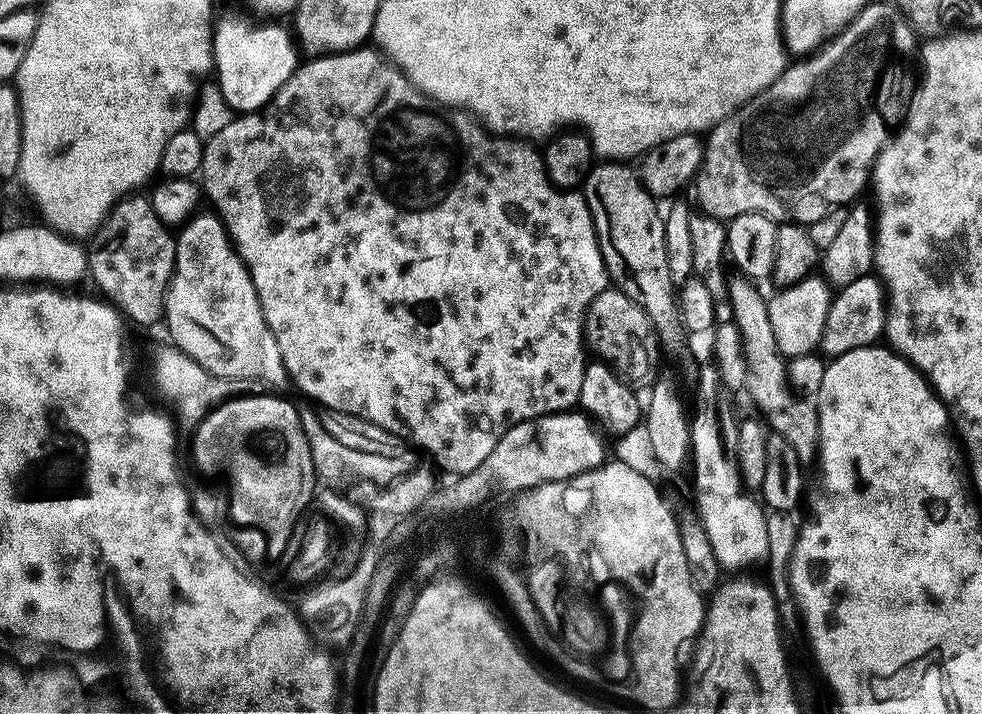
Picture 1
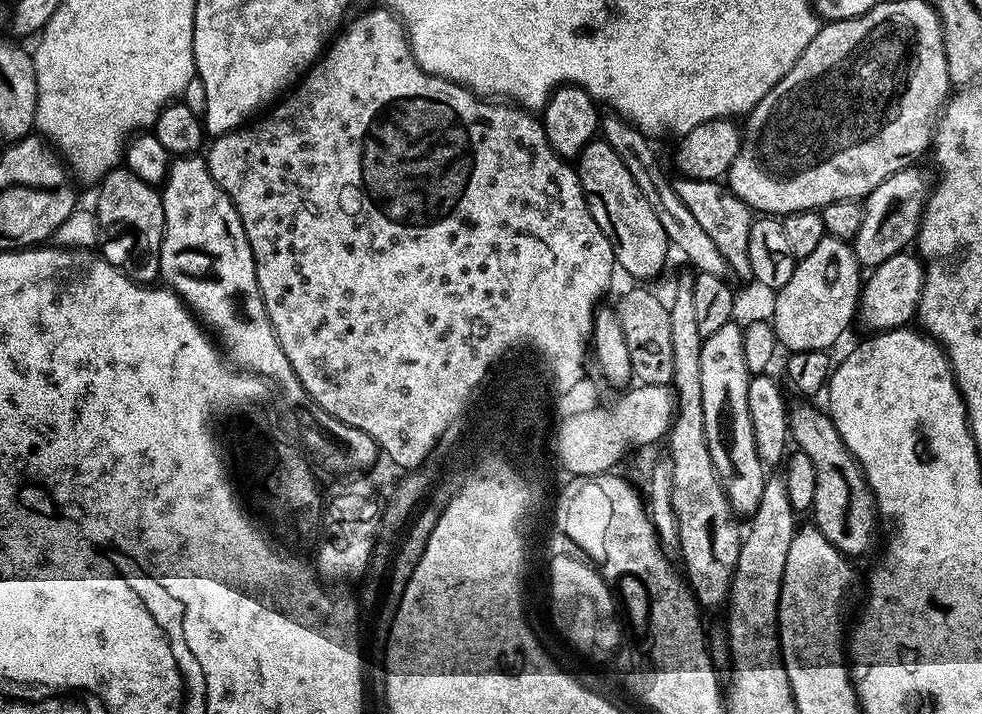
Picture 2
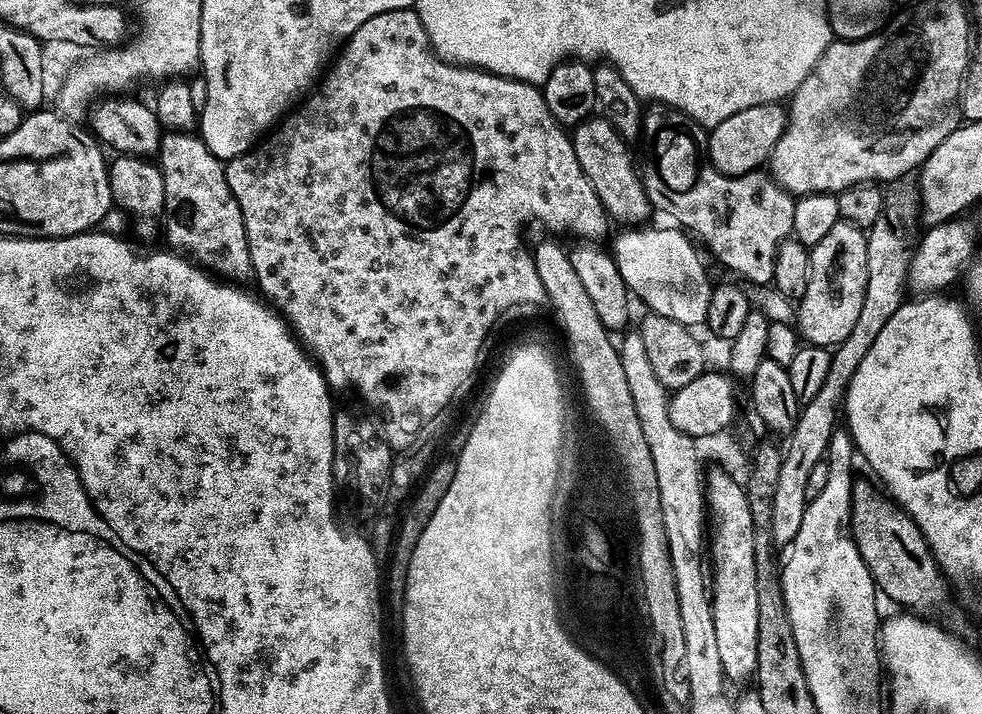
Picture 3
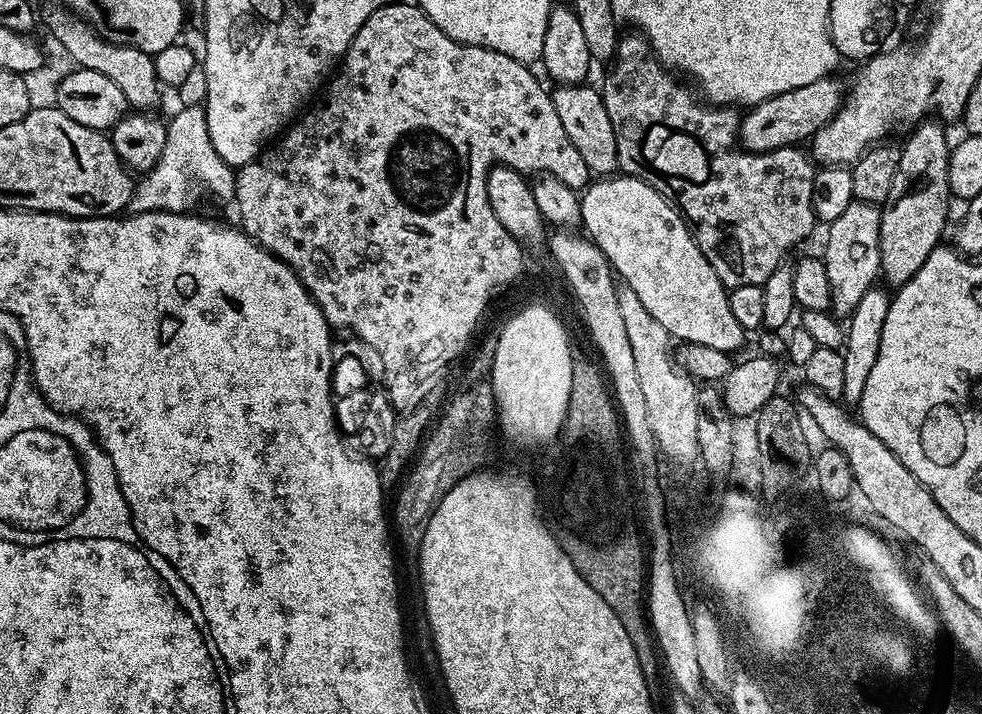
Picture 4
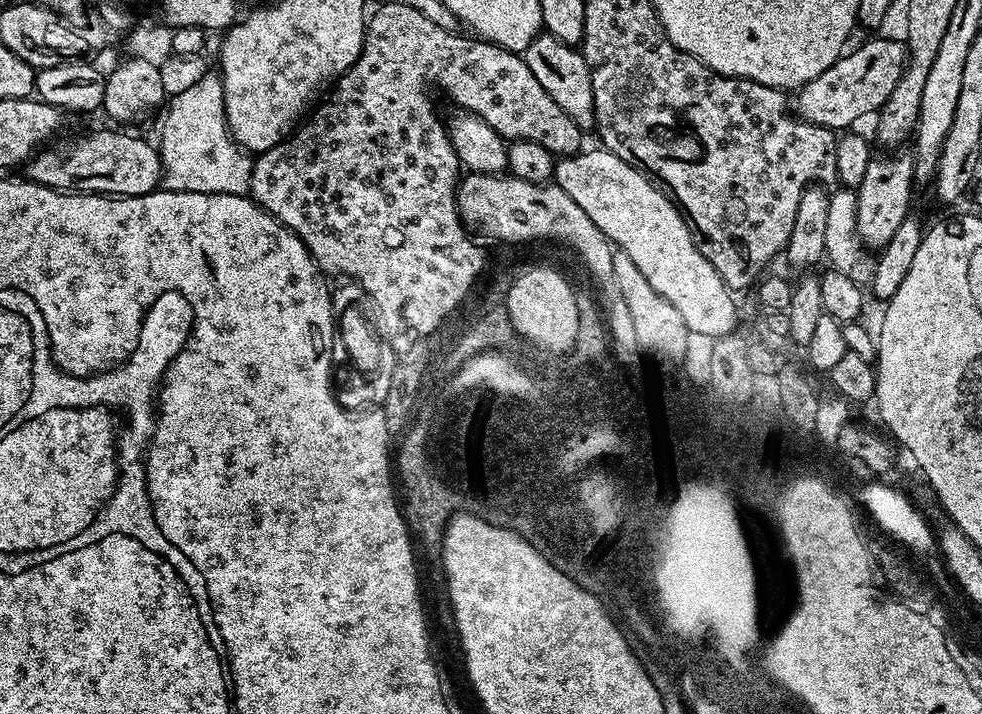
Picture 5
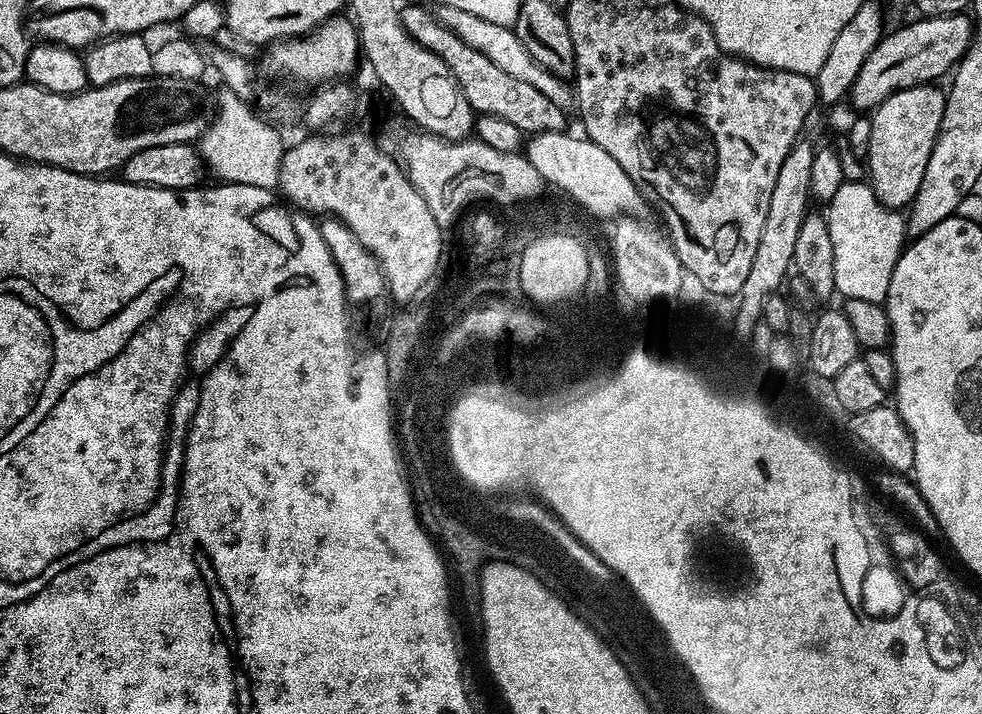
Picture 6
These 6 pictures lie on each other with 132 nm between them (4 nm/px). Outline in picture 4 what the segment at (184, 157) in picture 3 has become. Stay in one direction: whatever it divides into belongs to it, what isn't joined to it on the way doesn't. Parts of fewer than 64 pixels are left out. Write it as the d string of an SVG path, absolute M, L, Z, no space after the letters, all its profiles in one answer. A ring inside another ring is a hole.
M48 2L43 8L41 6L38 14L41 25L44 24L47 28L45 31L64 45L71 61L77 67L98 70L100 74L106 74L122 90L131 109L138 112L157 109L159 107L158 87L160 83L157 78L155 59L148 52L102 39L88 23L63 3L60 4Z

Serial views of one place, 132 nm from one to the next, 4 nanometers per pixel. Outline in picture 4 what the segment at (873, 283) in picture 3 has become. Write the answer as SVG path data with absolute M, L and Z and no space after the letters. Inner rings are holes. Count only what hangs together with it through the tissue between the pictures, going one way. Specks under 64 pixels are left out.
M928 118L907 133L908 141L900 148L898 170L890 194L880 208L880 276L888 286L910 282L922 262L941 243L940 235L948 224L948 154L950 143L944 133L945 125Z

